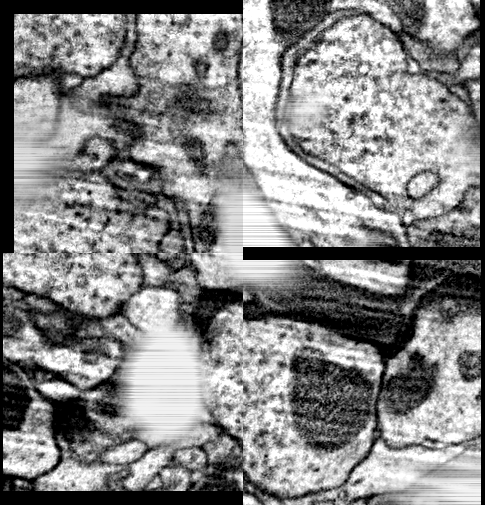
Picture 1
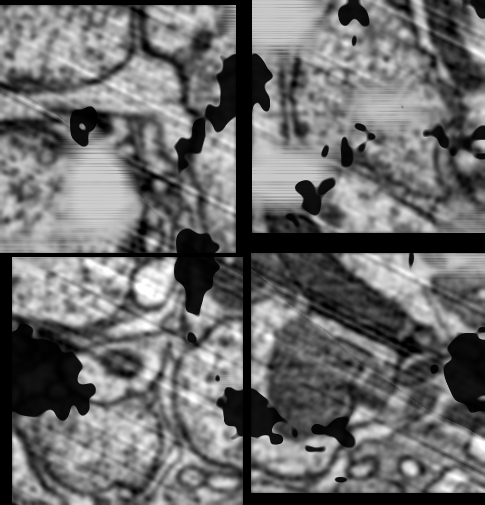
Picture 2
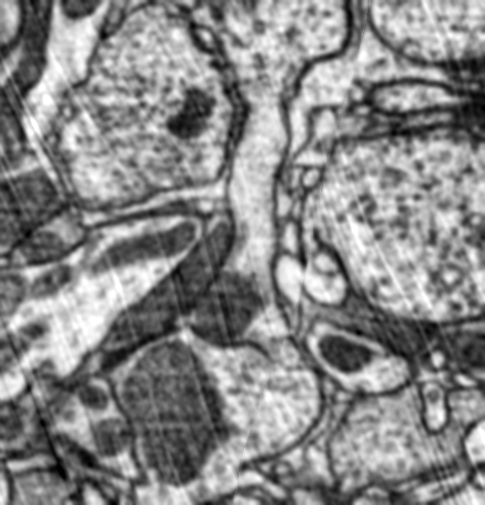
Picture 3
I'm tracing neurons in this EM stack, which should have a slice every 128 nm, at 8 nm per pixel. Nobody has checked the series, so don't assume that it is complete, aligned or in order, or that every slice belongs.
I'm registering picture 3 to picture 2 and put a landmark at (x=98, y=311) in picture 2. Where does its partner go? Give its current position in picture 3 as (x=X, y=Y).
(x=387, y=311)

